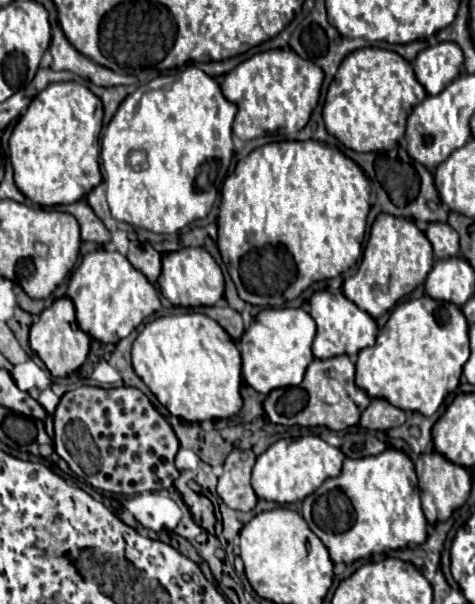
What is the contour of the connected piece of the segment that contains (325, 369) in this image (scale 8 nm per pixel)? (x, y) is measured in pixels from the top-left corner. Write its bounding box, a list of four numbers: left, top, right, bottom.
[264,354,370,430]

